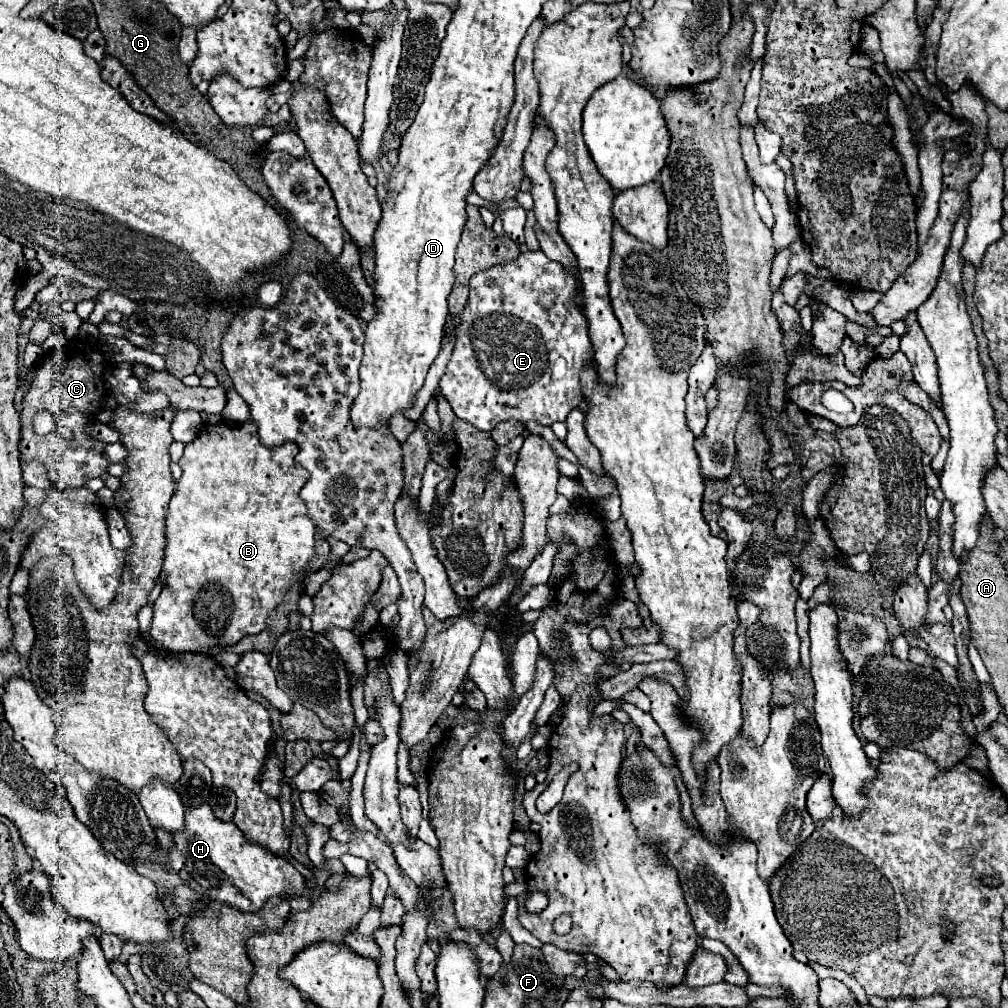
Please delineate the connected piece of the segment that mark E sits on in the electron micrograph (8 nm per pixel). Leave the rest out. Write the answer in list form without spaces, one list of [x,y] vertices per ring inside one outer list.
[[[526,251],[516,261],[510,261],[504,265],[494,265],[492,269],[478,273],[470,279],[470,297],[468,297],[468,303],[466,303],[462,315],[460,315],[460,323],[456,327],[456,345],[452,351],[452,359],[448,361],[448,367],[440,379],[440,391],[450,401],[456,417],[472,423],[480,431],[492,431],[504,419],[518,419],[522,423],[536,421],[544,427],[550,427],[556,421],[566,421],[568,413],[582,405],[580,371],[582,371],[582,367],[586,367],[592,361],[592,345],[588,339],[588,327],[586,327],[588,323],[574,303],[574,293],[576,293],[576,279],[570,273],[566,273],[560,263],[550,261],[542,251]]]

